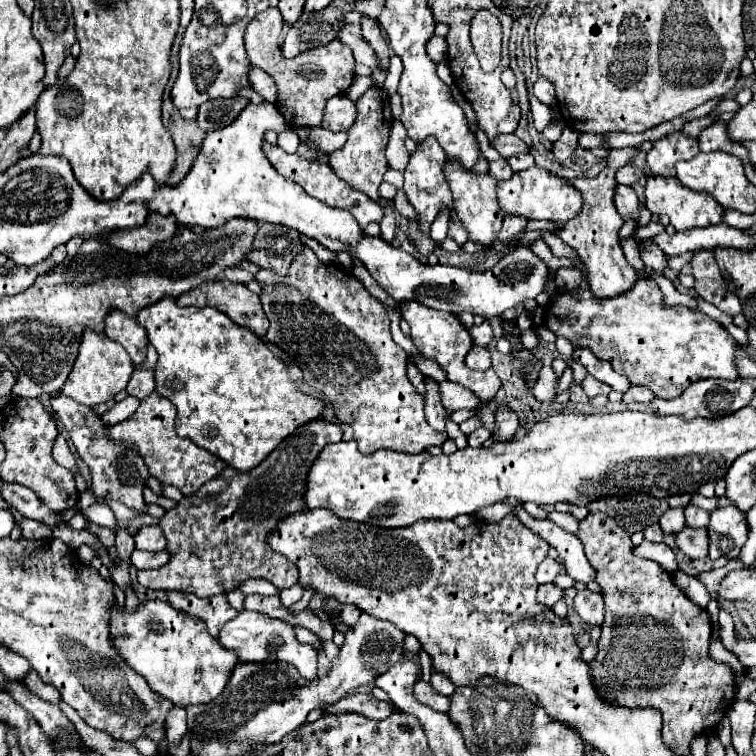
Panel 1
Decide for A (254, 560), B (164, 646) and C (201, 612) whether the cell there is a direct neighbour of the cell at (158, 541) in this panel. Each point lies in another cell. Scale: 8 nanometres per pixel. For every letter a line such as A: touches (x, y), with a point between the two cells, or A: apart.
A: touches (164, 534)
B: apart
C: apart

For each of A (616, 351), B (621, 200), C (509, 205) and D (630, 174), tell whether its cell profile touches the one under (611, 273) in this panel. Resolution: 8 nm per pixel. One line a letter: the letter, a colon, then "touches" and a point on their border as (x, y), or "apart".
A: touches (607, 297)
B: touches (614, 204)
C: touches (580, 194)
D: touches (616, 171)

